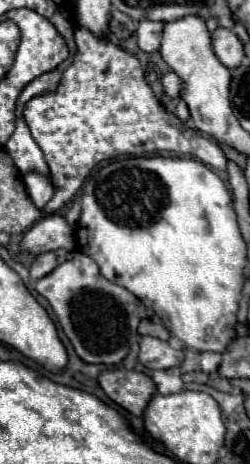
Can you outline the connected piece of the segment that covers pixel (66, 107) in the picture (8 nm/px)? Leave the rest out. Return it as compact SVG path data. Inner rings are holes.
M83 26L75 28L75 44L77 44L75 60L63 72L59 86L53 92L33 96L23 110L23 118L31 130L31 136L47 160L51 182L55 188L53 198L43 208L45 214L63 210L79 192L91 168L101 160L115 158L119 154L131 154L131 156L147 156L159 152L193 154L193 130L187 124L183 124L177 116L167 112L161 102L157 102L155 94L145 82L145 74L139 60L131 52L127 52L121 46L115 46L111 40L97 38Z

